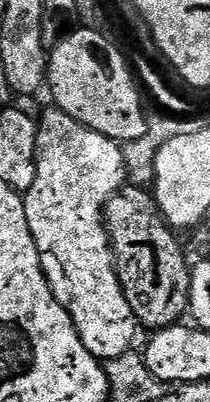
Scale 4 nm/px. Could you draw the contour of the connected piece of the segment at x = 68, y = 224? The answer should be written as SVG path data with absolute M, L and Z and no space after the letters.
M60 109L52 110L47 112L45 116L40 116L37 128L37 168L35 169L35 182L32 183L31 189L24 192L23 195L25 212L27 213L27 225L31 225L31 237L35 237L35 245L39 249L39 261L43 265L43 273L47 277L47 281L59 301L59 305L63 305L63 309L67 309L67 313L71 317L71 321L75 325L75 329L79 333L83 345L87 345L87 349L96 359L102 361L114 359L120 355L126 355L130 351L134 346L133 338L136 337L137 331L139 332L138 321L133 315L131 305L127 305L127 297L123 293L121 282L117 276L117 268L113 262L113 245L109 241L109 230L105 228L105 206L107 205L107 201L111 201L111 197L116 195L127 183L125 152L122 144L118 143L116 139L107 137L103 133L99 133L79 121L75 121L75 117L71 117L66 111Z

